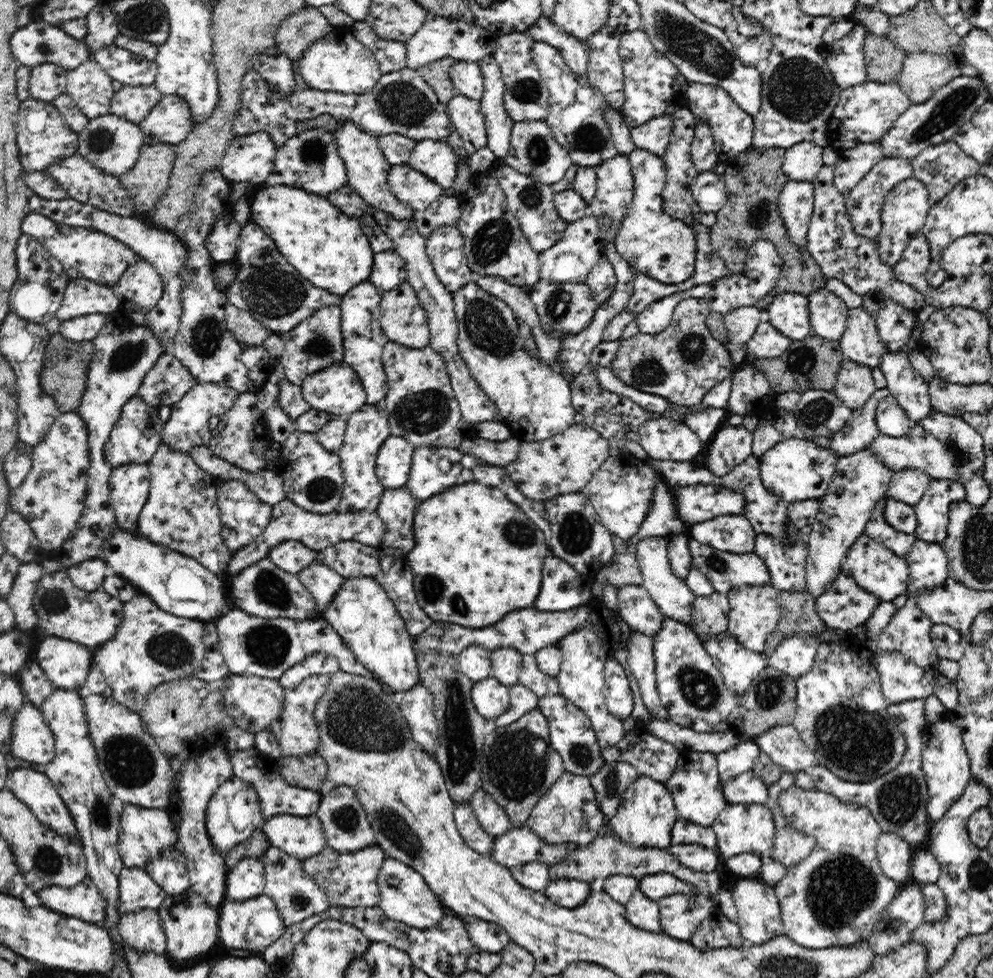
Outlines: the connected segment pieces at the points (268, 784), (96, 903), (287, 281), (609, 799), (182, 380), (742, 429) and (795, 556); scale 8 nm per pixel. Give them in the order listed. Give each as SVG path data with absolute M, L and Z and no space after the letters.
M248 748L248 750L227 749L227 752L232 766L232 774L252 785L258 793L261 813L265 819L278 814L310 816L318 810L319 800L323 795L322 792L289 785L282 776L280 764L277 763L277 760L267 757L256 748Z
M90 877L76 886L44 886L34 892L40 905L68 917L79 918L85 923L105 922L107 900Z
M288 262L259 267L238 266L236 279L224 293L229 304L245 310L254 320L260 321L268 330L277 334L292 330L319 308L338 305L342 300L341 296L313 286Z
M614 761L605 764L590 774L590 785L596 793L596 807L602 813L602 824L609 824L617 813L623 794L636 780L638 771L628 762Z
M164 352L144 376L137 395L150 406L170 406L197 382L175 356Z
M744 425L722 427L707 442L704 450L703 466L713 476L722 477L730 474L735 466L744 462L752 452L752 433Z
M792 521L785 523L785 530L786 539L757 533L753 553L768 567L771 584L777 590L806 591L808 544Z

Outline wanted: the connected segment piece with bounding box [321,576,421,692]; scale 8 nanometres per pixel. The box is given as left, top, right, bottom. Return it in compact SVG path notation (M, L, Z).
M344 576L342 586L334 592L332 602L328 602L327 608L321 612L321 618L342 637L357 661L383 680L387 689L404 692L421 682L412 649L413 636L406 631L406 624L396 611L392 599L375 578Z

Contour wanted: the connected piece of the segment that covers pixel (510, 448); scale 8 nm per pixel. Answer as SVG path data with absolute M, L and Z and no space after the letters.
M477 436L462 442L459 449L463 454L475 454L488 464L507 467L518 458L521 443L512 436L502 441L486 440Z

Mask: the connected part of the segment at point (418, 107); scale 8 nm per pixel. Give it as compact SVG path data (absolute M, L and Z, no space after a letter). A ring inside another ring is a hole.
M406 67L383 74L378 85L364 94L342 94L331 90L316 90L311 86L300 90L294 88L292 92L284 94L252 69L243 78L241 107L236 115L233 130L237 135L267 133L278 148L297 134L297 122L314 120L320 114L330 114L338 121L350 121L363 132L376 138L397 133L416 142L428 138L446 140L454 130L445 105L436 99L434 90L418 72Z

